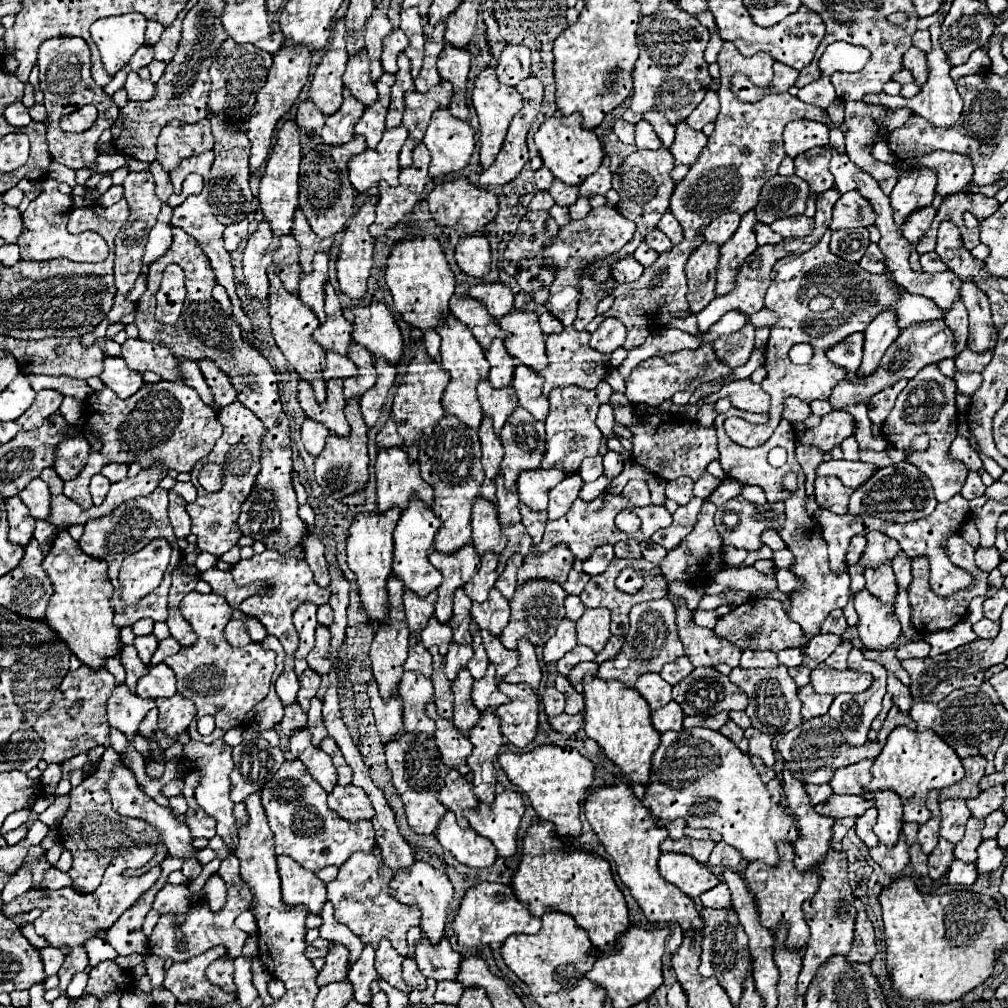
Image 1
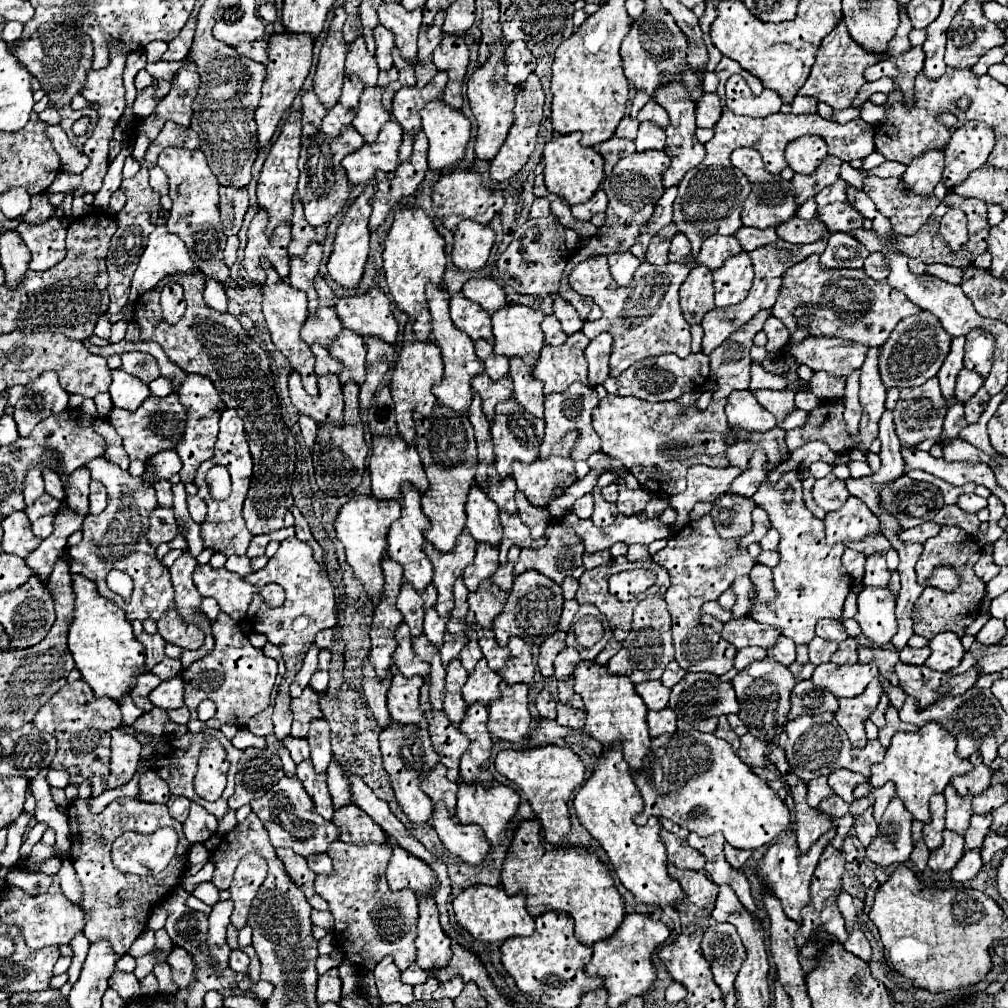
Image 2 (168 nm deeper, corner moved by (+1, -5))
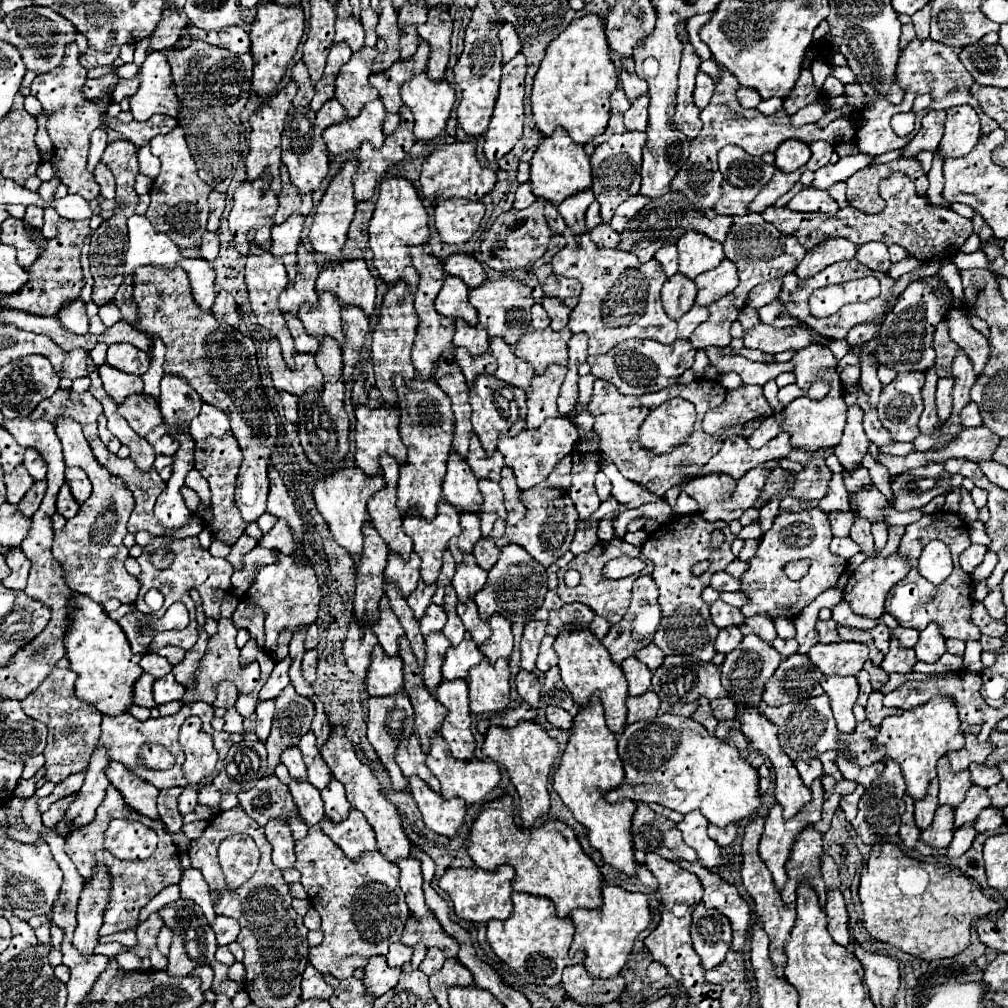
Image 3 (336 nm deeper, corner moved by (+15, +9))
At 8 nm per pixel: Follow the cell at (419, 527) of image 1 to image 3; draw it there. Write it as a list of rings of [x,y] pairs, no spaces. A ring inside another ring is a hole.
[[[384,454],[380,456],[380,466],[386,480],[386,488],[368,500],[368,514],[372,518],[374,528],[388,544],[388,548],[400,554],[404,560],[408,560],[414,544],[412,538],[402,532],[402,514],[396,508],[396,482],[400,464],[392,456]]]

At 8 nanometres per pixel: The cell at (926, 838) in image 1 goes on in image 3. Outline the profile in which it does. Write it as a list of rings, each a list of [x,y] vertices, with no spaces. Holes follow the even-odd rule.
[[[934,778],[928,786],[928,794],[924,800],[918,800],[916,802],[916,810],[914,810],[914,818],[916,818],[916,826],[920,830],[928,828],[932,824],[932,818],[934,818],[934,812],[938,808],[938,780]]]

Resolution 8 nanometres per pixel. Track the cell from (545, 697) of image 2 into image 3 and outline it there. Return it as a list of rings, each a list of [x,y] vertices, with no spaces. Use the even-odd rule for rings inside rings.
[[[520,670],[516,676],[516,688],[524,702],[528,702],[532,708],[538,708],[540,704],[540,682],[534,672]]]

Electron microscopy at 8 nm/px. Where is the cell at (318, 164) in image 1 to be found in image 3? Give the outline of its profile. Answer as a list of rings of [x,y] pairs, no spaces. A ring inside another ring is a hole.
[[[328,100],[318,112],[290,108],[282,134],[282,162],[286,164],[290,182],[298,188],[298,194],[312,194],[320,188],[328,174],[328,148],[322,140],[322,132],[336,122],[344,122],[346,118],[348,114],[338,100]]]

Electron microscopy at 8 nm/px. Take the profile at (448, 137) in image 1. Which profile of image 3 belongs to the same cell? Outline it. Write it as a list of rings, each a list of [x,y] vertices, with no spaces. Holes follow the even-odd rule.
[[[418,74],[404,82],[400,96],[414,114],[416,140],[428,142],[444,132],[454,106],[454,90],[446,80],[434,82],[426,74]]]

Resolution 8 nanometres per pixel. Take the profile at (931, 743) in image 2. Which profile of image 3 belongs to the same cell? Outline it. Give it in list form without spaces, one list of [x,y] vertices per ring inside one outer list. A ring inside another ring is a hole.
[[[934,696],[930,702],[902,712],[900,716],[888,716],[880,724],[876,736],[876,748],[886,748],[886,754],[880,762],[894,760],[900,764],[906,782],[906,794],[914,800],[926,796],[926,788],[932,778],[936,778],[936,762],[952,750],[960,750],[964,746],[964,736],[960,732],[958,710],[950,698]]]

